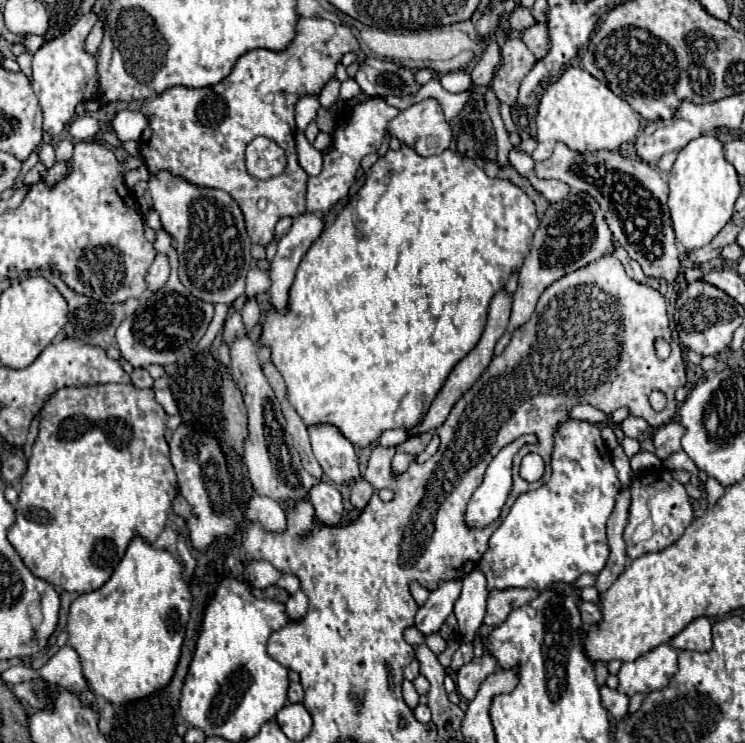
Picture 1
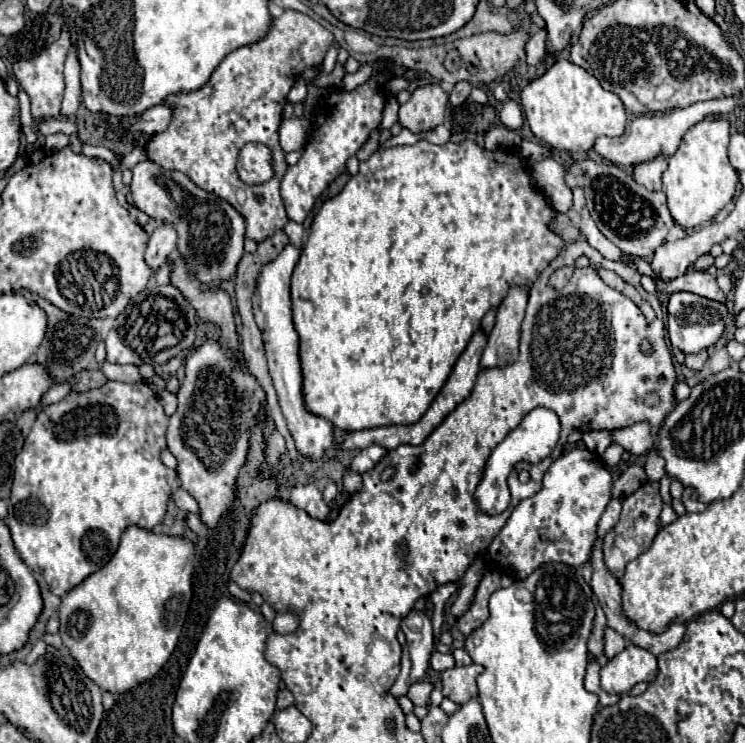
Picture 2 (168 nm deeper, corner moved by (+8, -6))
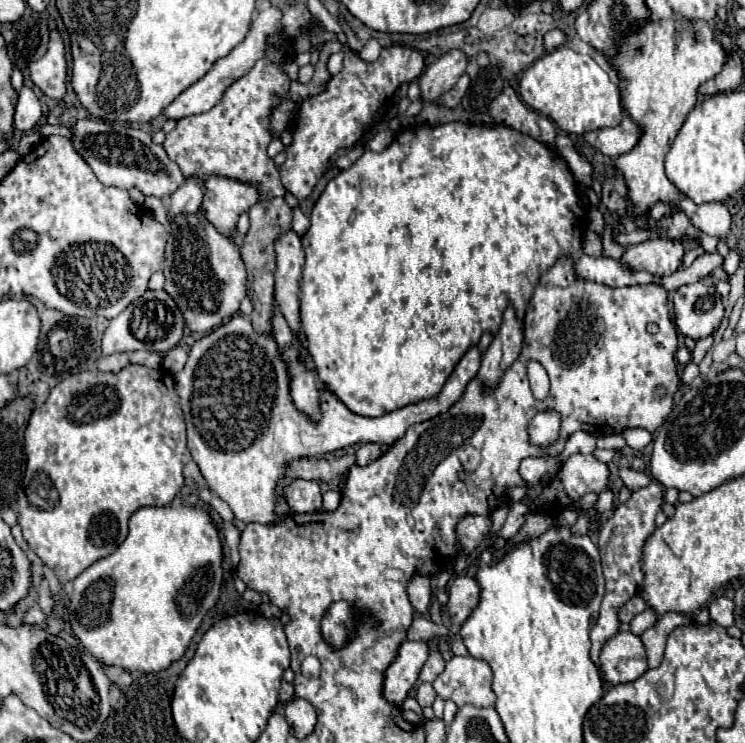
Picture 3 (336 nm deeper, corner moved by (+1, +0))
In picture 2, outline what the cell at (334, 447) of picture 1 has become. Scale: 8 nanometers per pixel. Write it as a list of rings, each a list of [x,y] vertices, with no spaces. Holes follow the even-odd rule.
[[[288,243],[284,247],[284,251],[280,251],[280,255],[272,261],[266,263],[258,275],[258,285],[252,297],[252,307],[254,307],[254,319],[256,325],[262,331],[262,339],[264,339],[264,349],[266,349],[266,357],[268,357],[268,367],[270,367],[270,375],[274,381],[274,389],[278,393],[278,401],[282,407],[282,413],[288,421],[288,429],[296,441],[296,449],[300,451],[300,455],[304,455],[306,459],[312,461],[322,461],[322,457],[326,455],[328,449],[336,447],[336,435],[334,435],[334,427],[318,417],[312,415],[310,411],[306,411],[304,401],[302,401],[302,375],[300,375],[300,359],[298,359],[298,335],[294,331],[292,325],[292,311],[290,311],[290,277],[292,277],[292,269],[298,263],[300,257],[300,247]]]

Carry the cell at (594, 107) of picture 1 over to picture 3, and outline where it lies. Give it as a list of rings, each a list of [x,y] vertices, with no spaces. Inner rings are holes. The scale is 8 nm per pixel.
[[[563,45],[553,53],[535,61],[519,81],[523,101],[557,123],[561,131],[583,135],[601,127],[615,127],[625,111],[621,105],[619,87],[609,79],[607,71],[591,55],[583,55]]]

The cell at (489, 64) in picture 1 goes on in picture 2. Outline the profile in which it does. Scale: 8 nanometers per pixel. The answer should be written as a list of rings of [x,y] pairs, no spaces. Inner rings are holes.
[[[468,81],[456,83],[454,89],[452,89],[452,93],[450,93],[450,103],[452,105],[462,105],[470,97],[470,91],[472,91],[472,85]]]

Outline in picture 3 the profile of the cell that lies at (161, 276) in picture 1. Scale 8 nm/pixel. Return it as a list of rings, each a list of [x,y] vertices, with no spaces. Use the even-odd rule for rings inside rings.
[[[197,175],[185,177],[183,185],[169,199],[169,213],[171,213],[171,217],[175,217],[179,213],[191,213],[191,211],[197,211],[201,207],[203,193],[205,193],[203,181],[205,179],[197,177]]]

